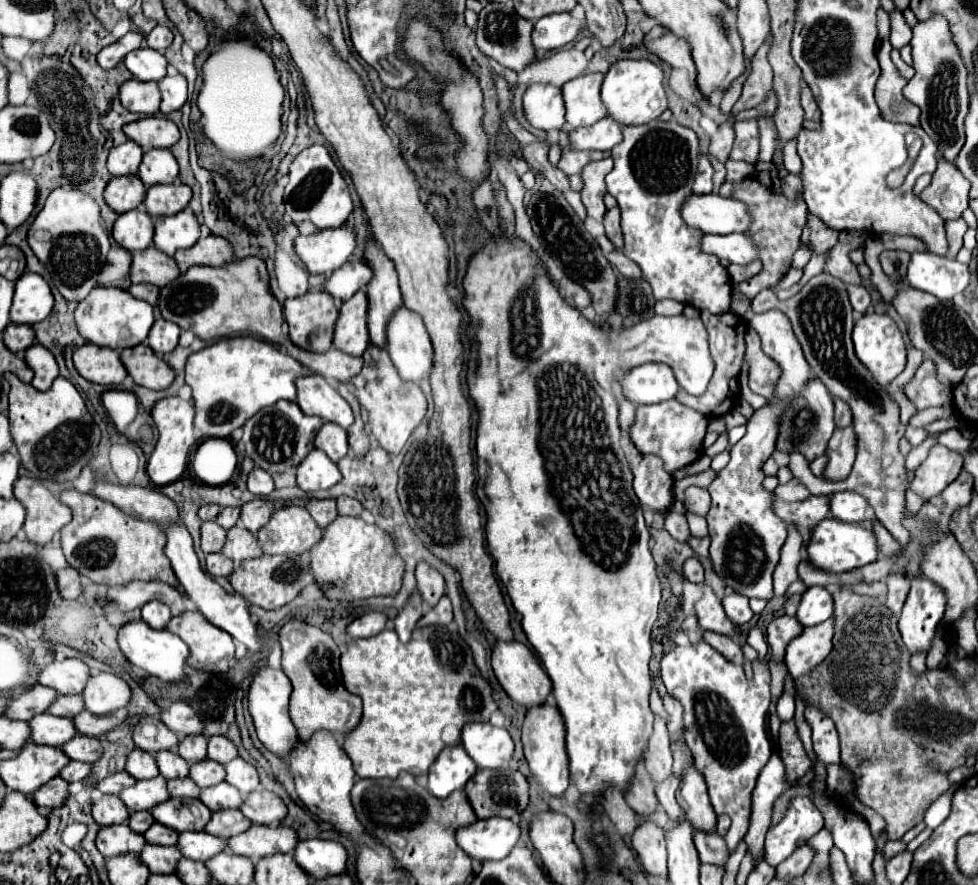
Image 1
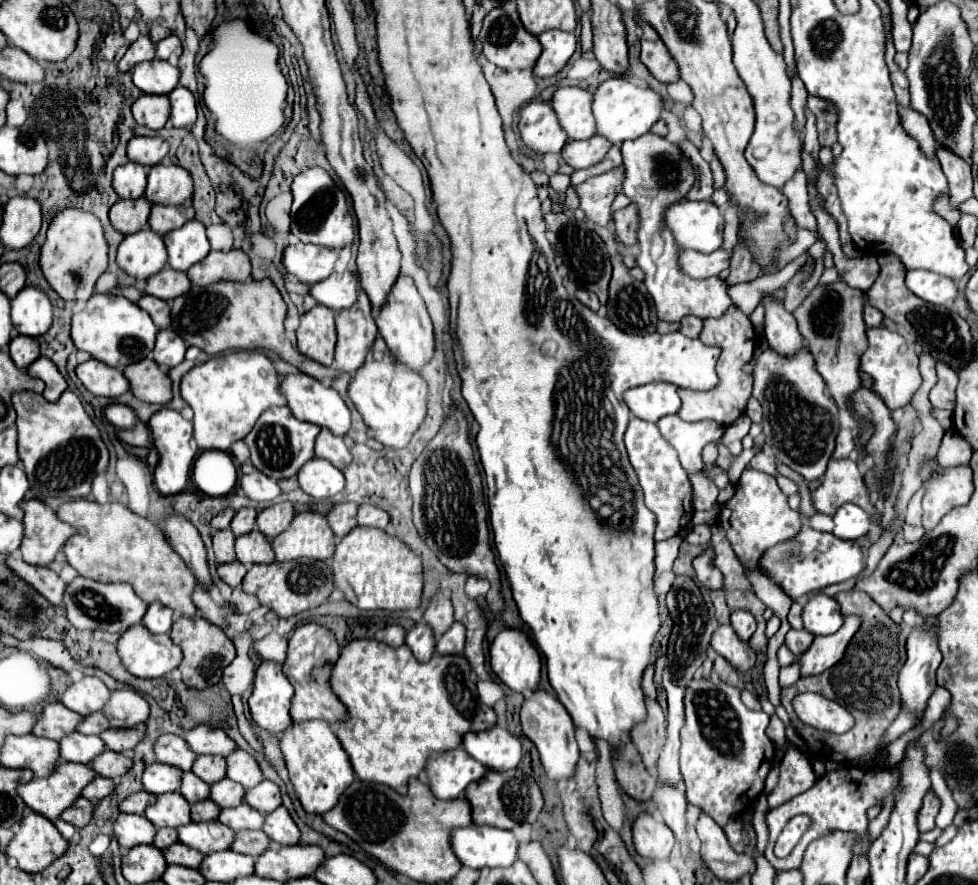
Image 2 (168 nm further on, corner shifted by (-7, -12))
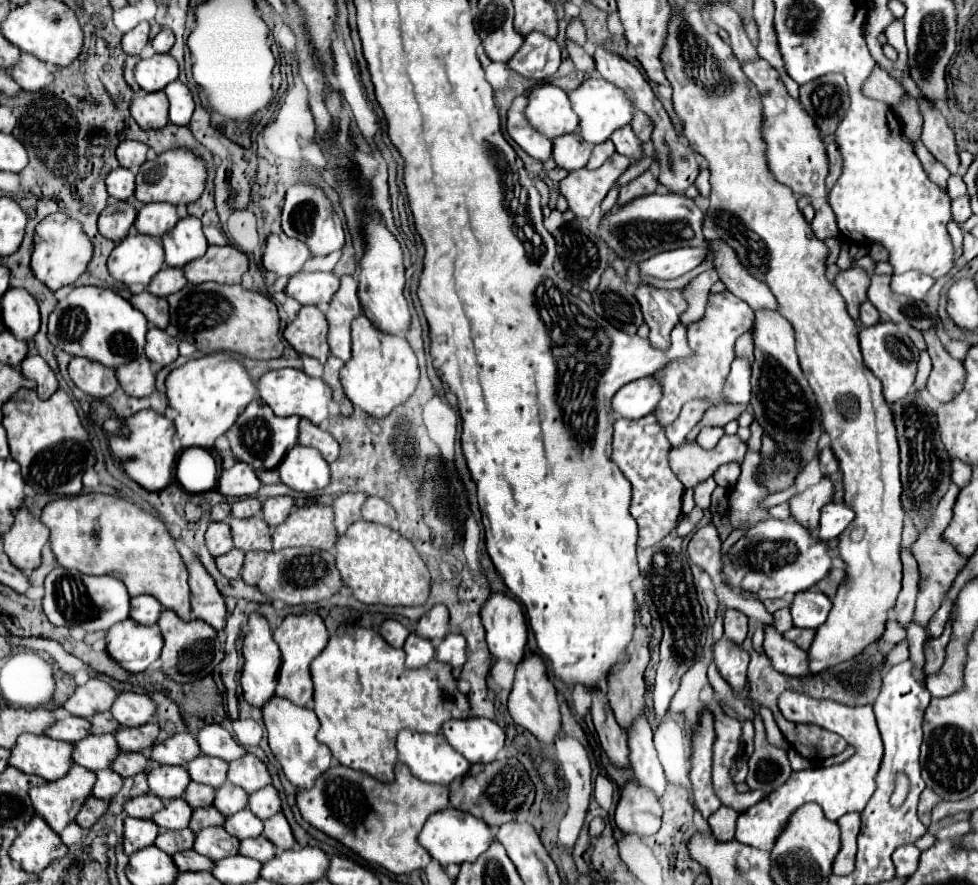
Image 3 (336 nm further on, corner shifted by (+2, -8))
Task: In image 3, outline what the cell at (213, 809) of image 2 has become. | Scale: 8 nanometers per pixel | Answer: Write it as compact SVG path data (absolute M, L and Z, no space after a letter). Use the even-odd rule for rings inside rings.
M210 805L210 807L194 809L192 819L190 819L190 829L196 833L196 831L200 831L204 827L222 825L222 823L224 823L224 815L220 815L220 811L216 811L216 807Z

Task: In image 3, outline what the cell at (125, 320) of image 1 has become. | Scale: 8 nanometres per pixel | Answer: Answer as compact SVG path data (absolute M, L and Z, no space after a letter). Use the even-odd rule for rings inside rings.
M76 287L50 313L48 339L62 351L98 361L106 367L120 367L144 353L146 317L126 299L106 287Z

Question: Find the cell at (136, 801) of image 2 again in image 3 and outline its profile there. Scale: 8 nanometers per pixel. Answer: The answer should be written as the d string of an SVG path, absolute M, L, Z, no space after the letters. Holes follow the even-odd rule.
M146 793L146 795L128 799L124 803L124 813L128 813L130 817L138 817L138 819L150 819L156 811L160 811L160 807L164 807L162 799L156 797L154 793Z

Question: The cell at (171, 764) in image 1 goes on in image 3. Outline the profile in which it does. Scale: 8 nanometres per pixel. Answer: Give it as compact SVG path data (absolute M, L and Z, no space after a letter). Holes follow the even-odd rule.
M190 783L184 791L184 799L186 803L196 809L196 807L206 807L206 805L212 805L212 795L214 795L214 789L208 787L208 785L200 785L200 783Z

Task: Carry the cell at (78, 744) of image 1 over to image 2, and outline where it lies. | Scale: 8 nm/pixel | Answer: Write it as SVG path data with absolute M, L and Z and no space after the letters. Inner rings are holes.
M109 749L89 763L89 767L97 771L97 775L109 777L109 779L119 779L121 775L125 775L125 771L129 771L131 765L133 765L131 757L127 757L125 753L109 751Z

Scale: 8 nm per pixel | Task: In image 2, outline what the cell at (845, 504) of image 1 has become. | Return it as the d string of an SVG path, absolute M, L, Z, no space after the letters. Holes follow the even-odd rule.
M845 503L837 509L837 513L833 515L833 523L835 523L833 535L837 535L839 539L851 539L851 541L867 535L871 529L869 515L861 507L851 503Z

